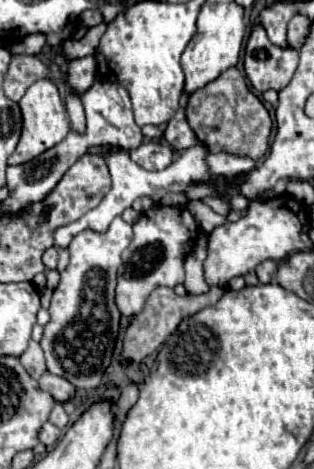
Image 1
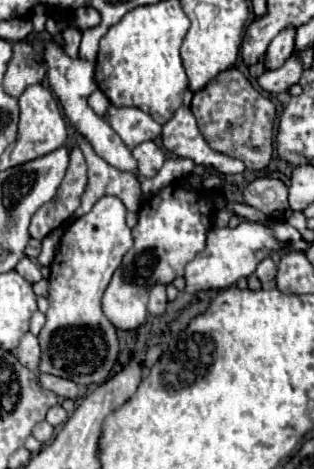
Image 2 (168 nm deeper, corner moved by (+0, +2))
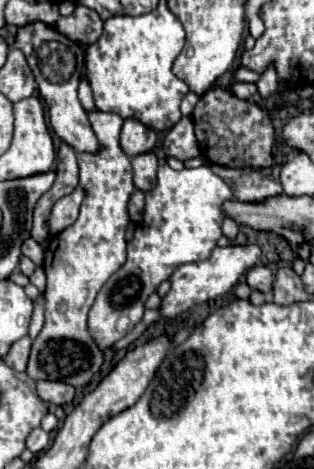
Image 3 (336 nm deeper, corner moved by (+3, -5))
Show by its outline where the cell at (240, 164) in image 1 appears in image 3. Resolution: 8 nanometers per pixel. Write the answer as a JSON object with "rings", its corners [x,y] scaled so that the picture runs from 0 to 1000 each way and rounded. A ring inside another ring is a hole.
{"rings":[[[583,247],[538,281],[519,307],[519,324],[532,333],[551,333],[564,341],[608,341],[608,337],[634,337],[640,320],[634,307],[621,299],[621,281],[615,281],[615,260],[608,252]]]}

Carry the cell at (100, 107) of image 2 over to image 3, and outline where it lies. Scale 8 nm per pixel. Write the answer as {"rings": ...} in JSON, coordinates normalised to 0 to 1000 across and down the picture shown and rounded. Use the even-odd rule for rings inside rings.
{"rings":[[[290,235],[283,260],[322,303],[315,328],[245,328],[258,384],[252,397],[271,401],[271,426],[258,435],[252,465],[182,499],[143,529],[143,584],[150,584],[150,618],[143,618],[143,691],[124,716],[105,725],[99,763],[86,780],[86,802],[118,810],[182,810],[226,819],[239,827],[277,823],[290,806],[315,793],[328,776],[328,746],[296,725],[277,699],[277,670],[303,644],[309,623],[347,597],[360,580],[373,580],[398,554],[398,486],[411,478],[404,461],[404,426],[424,397],[417,375],[417,341],[379,311],[379,281],[392,252],[354,239]],[[207,644],[213,661],[188,665],[182,648]]]}

